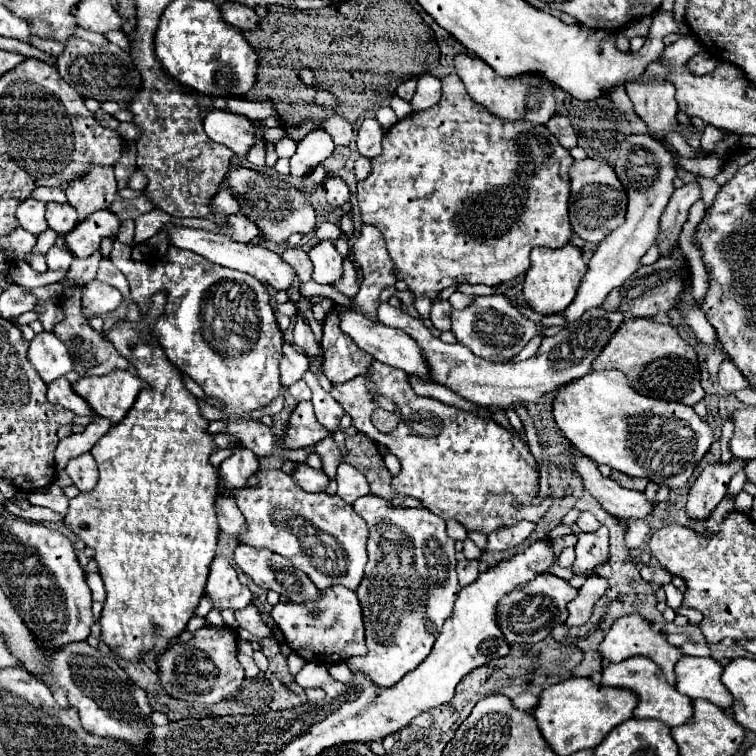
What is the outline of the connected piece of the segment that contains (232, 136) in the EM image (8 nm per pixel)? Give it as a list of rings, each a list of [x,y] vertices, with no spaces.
[[[213,110],[205,116],[203,124],[213,142],[231,148],[237,156],[247,156],[247,152],[255,146],[255,130],[245,116]]]

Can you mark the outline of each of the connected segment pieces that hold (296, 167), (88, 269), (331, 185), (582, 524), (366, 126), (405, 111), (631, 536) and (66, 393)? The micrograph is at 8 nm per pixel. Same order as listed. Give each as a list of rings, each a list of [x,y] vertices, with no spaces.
[[[315,130],[311,134],[307,134],[299,146],[295,156],[291,158],[291,176],[307,176],[309,172],[313,172],[331,152],[333,152],[335,144],[331,140],[329,134],[325,134],[323,130]]]
[[[99,250],[99,252],[91,254],[91,256],[85,258],[85,260],[75,260],[75,262],[71,264],[71,268],[69,268],[67,278],[75,278],[75,280],[83,280],[83,282],[93,280],[95,274],[97,274],[99,260],[101,260],[101,258],[103,258],[103,256],[101,256],[101,250]]]
[[[329,176],[325,180],[325,192],[327,192],[327,204],[329,208],[341,208],[345,202],[349,202],[349,186],[339,176]]]
[[[581,512],[579,518],[577,518],[577,526],[579,526],[583,532],[595,532],[601,524],[597,522],[597,518],[595,518],[591,512]]]
[[[375,118],[363,120],[359,132],[357,132],[357,148],[359,154],[365,158],[375,158],[381,152],[381,138],[383,138],[383,128]]]
[[[394,94],[393,98],[391,98],[390,106],[394,110],[399,120],[406,118],[412,113],[410,102],[399,98],[399,96],[396,94]]]
[[[627,520],[625,526],[627,526],[627,546],[629,550],[635,550],[639,548],[643,542],[645,542],[645,536],[649,534],[649,526],[647,526],[649,520]]]
[[[61,376],[59,380],[53,380],[51,384],[47,384],[47,400],[51,404],[61,404],[63,408],[75,412],[77,416],[91,416],[93,418],[93,410],[87,406],[87,402],[83,402],[81,396],[77,396],[71,388],[71,384],[67,382],[65,376]]]

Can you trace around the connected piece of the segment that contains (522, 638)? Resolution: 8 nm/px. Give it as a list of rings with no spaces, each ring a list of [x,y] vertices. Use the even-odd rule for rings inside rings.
[[[539,574],[531,582],[515,588],[503,600],[499,600],[499,612],[497,612],[497,624],[507,638],[507,644],[525,642],[535,644],[543,640],[557,624],[563,624],[567,620],[567,604],[577,596],[577,590],[567,584],[567,580],[557,578],[553,574]]]

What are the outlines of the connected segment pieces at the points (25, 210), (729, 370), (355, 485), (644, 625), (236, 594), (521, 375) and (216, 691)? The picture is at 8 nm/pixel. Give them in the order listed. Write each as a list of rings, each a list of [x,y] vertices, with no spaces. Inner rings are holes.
[[[27,198],[23,204],[17,208],[17,220],[21,228],[25,228],[31,234],[41,234],[47,228],[45,220],[45,202],[39,202],[35,198]]]
[[[725,358],[723,364],[721,364],[721,368],[719,368],[719,384],[727,392],[735,392],[735,390],[747,388],[747,380],[743,378],[743,374],[739,372],[739,368],[729,358]]]
[[[341,464],[337,470],[337,494],[347,502],[353,504],[357,498],[369,494],[369,484],[363,474],[359,474],[353,466]]]
[[[639,614],[623,616],[623,618],[615,620],[615,624],[611,626],[611,630],[607,632],[607,636],[605,636],[603,644],[601,644],[601,656],[607,662],[623,662],[625,658],[631,658],[631,656],[637,656],[637,654],[651,658],[663,670],[667,682],[671,686],[675,686],[675,672],[673,672],[673,668],[675,668],[677,660],[683,656],[681,650],[675,648],[675,646],[671,646],[667,642],[667,636],[663,632],[653,630],[651,628],[651,622],[647,622],[643,616],[639,616]]]
[[[217,556],[211,562],[205,596],[213,602],[215,610],[239,610],[251,602],[251,590],[239,582],[235,568],[225,556]]]
[[[387,302],[377,308],[377,318],[383,324],[399,328],[413,336],[413,340],[417,340],[419,348],[423,348],[423,354],[427,354],[427,364],[431,364],[431,380],[447,386],[461,398],[473,402],[475,406],[497,406],[501,410],[509,410],[517,404],[539,402],[549,392],[557,392],[559,388],[563,388],[563,384],[569,384],[571,380],[579,380],[589,374],[591,362],[605,348],[607,340],[619,330],[619,324],[623,324],[625,320],[621,312],[605,312],[603,308],[591,308],[577,322],[563,328],[559,334],[551,338],[545,336],[539,352],[533,358],[525,362],[495,364],[489,360],[479,360],[475,354],[469,352],[469,348],[463,348],[463,344],[441,342],[429,332],[421,318],[407,316],[405,312],[397,310]]]
[[[203,626],[189,642],[171,644],[157,658],[157,684],[161,690],[177,700],[217,704],[233,694],[243,682],[243,668],[237,660],[237,632],[227,626]]]

